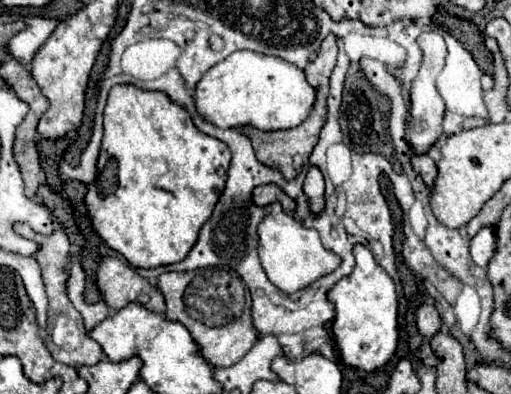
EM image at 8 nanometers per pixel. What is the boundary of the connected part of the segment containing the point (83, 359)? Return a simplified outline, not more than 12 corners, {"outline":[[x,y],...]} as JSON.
{"outline":[[44,337],[50,355],[58,363],[80,369],[96,365],[102,357],[100,345],[82,337],[80,347],[64,351]]}

